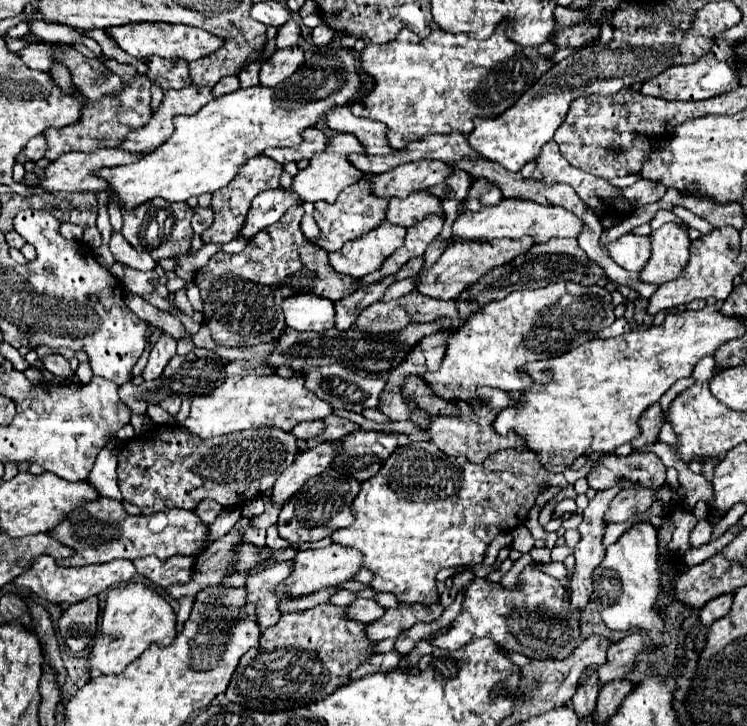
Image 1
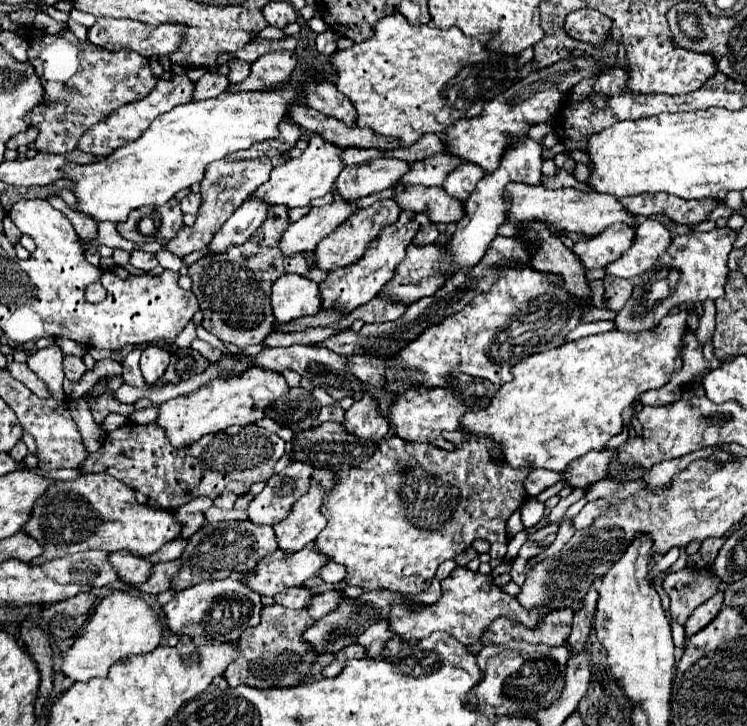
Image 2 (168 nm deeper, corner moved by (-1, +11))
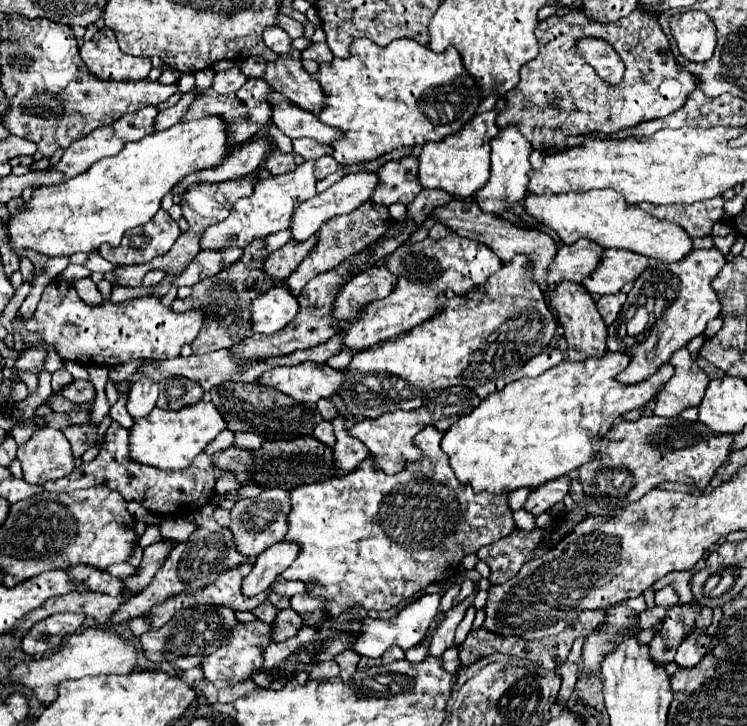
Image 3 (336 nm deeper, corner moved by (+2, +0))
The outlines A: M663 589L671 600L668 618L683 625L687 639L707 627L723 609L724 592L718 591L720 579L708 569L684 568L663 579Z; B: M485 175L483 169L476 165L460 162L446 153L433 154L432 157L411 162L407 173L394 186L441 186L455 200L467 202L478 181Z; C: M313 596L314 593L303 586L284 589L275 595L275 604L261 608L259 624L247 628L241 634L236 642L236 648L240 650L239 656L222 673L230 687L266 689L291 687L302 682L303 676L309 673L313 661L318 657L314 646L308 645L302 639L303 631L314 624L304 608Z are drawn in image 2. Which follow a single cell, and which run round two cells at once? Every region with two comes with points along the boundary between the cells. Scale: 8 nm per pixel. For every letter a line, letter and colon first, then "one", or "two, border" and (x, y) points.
A: two, border (718, 591), (705, 600), (683, 624)
B: two, border (460, 162), (442, 180), (441, 185)
C: two, border (275, 604), (281, 604), (294, 609), (303, 608)

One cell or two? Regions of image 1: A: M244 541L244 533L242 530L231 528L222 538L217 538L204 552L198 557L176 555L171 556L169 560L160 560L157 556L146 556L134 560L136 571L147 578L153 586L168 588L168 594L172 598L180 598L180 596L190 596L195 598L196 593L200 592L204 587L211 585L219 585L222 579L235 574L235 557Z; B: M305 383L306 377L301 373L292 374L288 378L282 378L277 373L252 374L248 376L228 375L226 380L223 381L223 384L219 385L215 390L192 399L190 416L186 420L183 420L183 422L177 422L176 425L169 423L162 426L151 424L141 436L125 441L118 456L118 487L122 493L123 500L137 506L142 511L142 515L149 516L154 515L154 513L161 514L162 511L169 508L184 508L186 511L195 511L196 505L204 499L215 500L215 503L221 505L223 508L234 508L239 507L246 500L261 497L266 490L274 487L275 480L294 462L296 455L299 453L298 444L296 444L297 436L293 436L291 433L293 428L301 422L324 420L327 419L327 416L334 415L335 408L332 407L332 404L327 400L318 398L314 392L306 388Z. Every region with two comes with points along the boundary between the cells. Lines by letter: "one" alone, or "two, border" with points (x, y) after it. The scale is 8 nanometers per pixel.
A: two, border (197, 557), (195, 573), (192, 578), (185, 583), (174, 583), (167, 587)
B: two, border (176, 424), (200, 438), (209, 438), (242, 429), (263, 427), (280, 428), (290, 432)

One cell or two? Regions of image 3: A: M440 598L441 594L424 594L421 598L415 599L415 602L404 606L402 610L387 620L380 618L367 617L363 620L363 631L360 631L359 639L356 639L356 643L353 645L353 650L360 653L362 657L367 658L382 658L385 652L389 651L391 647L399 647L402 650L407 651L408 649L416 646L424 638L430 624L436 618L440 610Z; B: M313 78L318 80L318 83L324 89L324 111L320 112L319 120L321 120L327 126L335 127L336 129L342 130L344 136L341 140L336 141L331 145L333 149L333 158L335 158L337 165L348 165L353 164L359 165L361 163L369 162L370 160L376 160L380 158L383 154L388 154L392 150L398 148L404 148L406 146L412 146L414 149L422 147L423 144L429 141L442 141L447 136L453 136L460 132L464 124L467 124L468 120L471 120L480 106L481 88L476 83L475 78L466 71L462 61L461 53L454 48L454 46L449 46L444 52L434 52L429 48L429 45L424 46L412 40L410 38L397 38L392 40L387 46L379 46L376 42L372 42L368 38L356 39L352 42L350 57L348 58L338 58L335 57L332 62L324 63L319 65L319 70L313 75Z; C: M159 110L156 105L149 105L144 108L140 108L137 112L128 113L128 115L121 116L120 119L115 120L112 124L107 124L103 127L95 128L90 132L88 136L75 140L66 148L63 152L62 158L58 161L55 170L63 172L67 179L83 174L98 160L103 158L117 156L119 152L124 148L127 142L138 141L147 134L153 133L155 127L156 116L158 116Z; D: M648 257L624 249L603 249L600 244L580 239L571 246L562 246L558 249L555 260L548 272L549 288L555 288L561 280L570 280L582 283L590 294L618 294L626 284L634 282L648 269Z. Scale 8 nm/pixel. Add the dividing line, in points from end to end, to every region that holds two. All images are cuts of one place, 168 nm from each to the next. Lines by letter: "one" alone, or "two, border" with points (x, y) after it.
A: one
B: one
C: one
D: two, border (603, 249), (599, 265), (580, 282)

